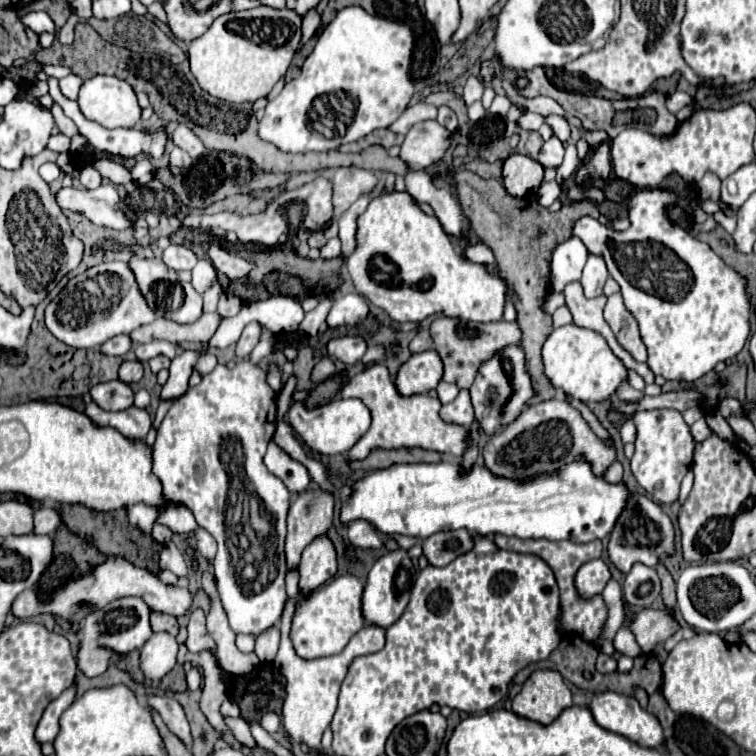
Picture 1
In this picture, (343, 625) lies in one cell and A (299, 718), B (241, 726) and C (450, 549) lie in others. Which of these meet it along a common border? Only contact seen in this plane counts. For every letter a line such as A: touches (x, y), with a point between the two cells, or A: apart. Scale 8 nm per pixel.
A: touches (319, 656)
B: apart
C: apart

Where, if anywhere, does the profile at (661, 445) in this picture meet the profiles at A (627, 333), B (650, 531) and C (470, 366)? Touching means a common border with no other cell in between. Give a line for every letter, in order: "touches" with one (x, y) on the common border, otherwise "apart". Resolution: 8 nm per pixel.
A: apart
B: touches (650, 497)
C: apart

